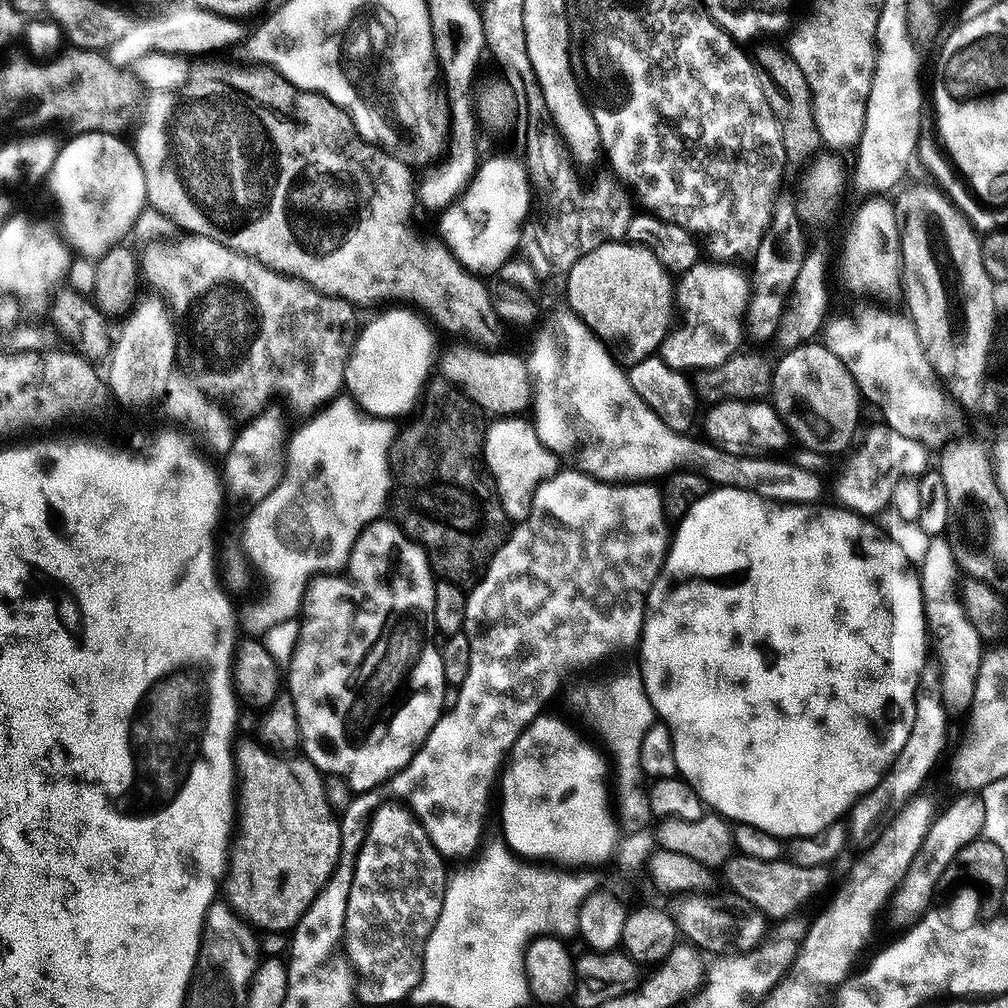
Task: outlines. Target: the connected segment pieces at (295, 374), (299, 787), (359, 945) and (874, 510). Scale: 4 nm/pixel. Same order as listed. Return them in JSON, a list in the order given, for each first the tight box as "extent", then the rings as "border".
[{"extent":[138,234,358,418],"border":[[[180,234],[177,240],[152,240],[145,246],[144,253],[139,253],[138,261],[139,275],[142,277],[143,283],[145,285],[148,283],[156,291],[153,293],[164,302],[171,313],[172,323],[176,328],[176,363],[179,371],[187,376],[194,386],[198,386],[198,390],[202,390],[213,400],[223,402],[233,413],[236,411],[238,415],[244,416],[243,418],[253,418],[267,409],[275,396],[281,396],[282,399],[288,400],[290,411],[297,412],[302,416],[301,418],[308,418],[341,395],[348,356],[352,352],[352,346],[358,335],[357,309],[348,301],[339,300],[337,296],[322,294],[306,282],[270,270],[266,266],[262,266],[262,262],[258,262],[254,257],[244,256],[241,252],[230,250],[226,246],[222,246],[222,242],[214,242],[206,236]]]},{"extent":[222,740,340,933],"border":[[[244,740],[241,744],[239,741],[234,748],[234,776],[238,781],[234,788],[234,824],[238,831],[230,840],[222,892],[228,895],[228,907],[253,929],[287,933],[295,928],[302,914],[306,914],[336,868],[340,857],[340,822],[326,798],[318,769],[304,758],[288,761],[252,740]]]},{"extent":[342,803,450,1004],"border":[[[381,803],[369,819],[346,902],[342,952],[358,981],[359,1003],[364,1004],[396,1004],[411,997],[424,973],[424,943],[438,922],[438,914],[442,914],[444,887],[450,875],[449,869],[444,869],[445,857],[430,842],[419,820],[407,807],[388,803]]]},{"extent":[836,422,930,518],"border":[[[883,422],[877,424],[877,428],[872,428],[865,434],[864,441],[862,436],[836,476],[836,496],[840,499],[837,501],[851,512],[869,518],[876,518],[884,507],[887,509],[891,505],[894,486],[899,479],[904,476],[919,478],[930,468],[929,449],[925,445],[914,438],[906,438],[906,434],[898,434],[898,430]]]}]

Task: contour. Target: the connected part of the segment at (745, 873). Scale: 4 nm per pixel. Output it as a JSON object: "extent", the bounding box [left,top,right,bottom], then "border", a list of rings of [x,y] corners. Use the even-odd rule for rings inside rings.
{"extent":[722,854,828,918],"border":[[[733,854],[723,865],[722,873],[728,879],[728,884],[748,904],[753,904],[757,913],[765,917],[784,918],[789,915],[791,908],[802,903],[807,896],[812,895],[816,888],[820,888],[828,880],[827,867],[807,868],[793,864],[787,858],[779,860],[759,860]]]}

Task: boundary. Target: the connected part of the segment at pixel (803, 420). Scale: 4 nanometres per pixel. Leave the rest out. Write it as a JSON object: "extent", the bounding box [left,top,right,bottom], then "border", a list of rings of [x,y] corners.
{"extent":[770,342,862,453],"border":[[[822,342],[789,348],[781,356],[784,357],[775,361],[772,370],[770,403],[788,429],[789,437],[812,452],[847,453],[857,439],[856,427],[860,424],[862,405],[860,387],[850,370],[846,370]]]}

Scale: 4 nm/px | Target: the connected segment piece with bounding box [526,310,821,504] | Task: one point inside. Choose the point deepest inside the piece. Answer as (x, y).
(587, 412)

